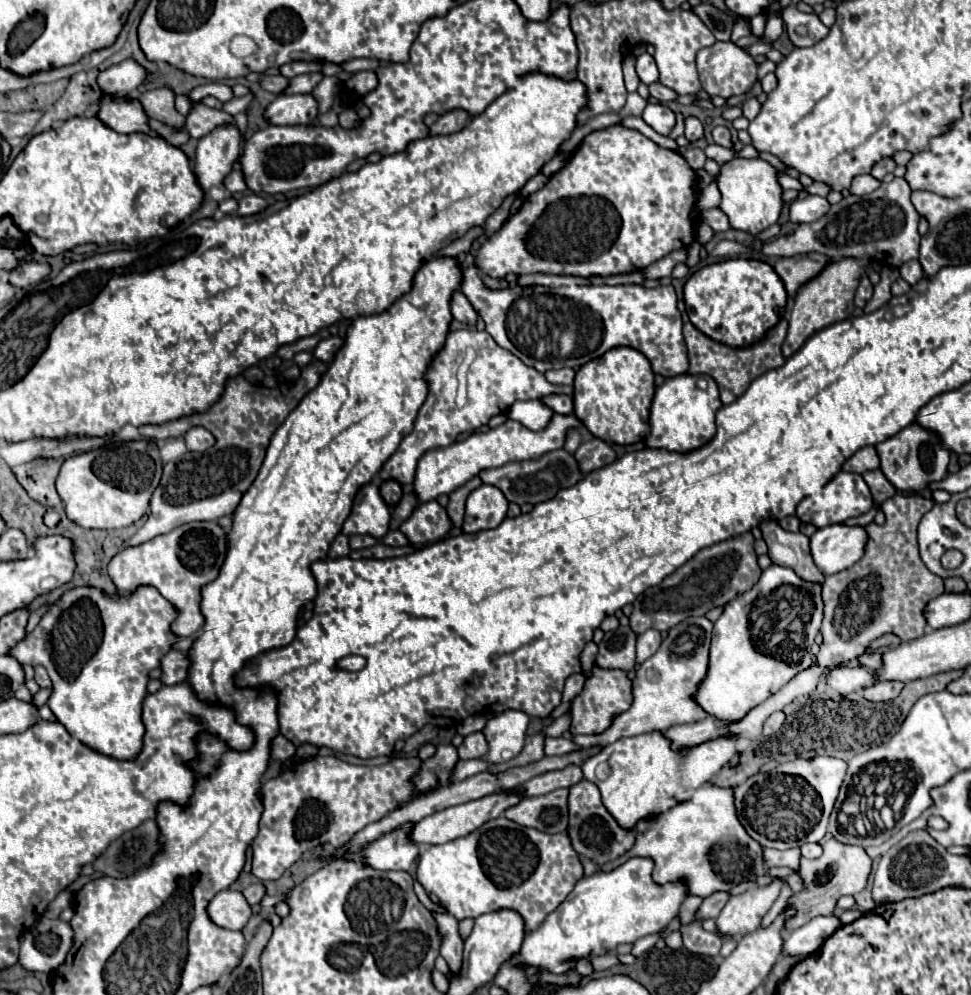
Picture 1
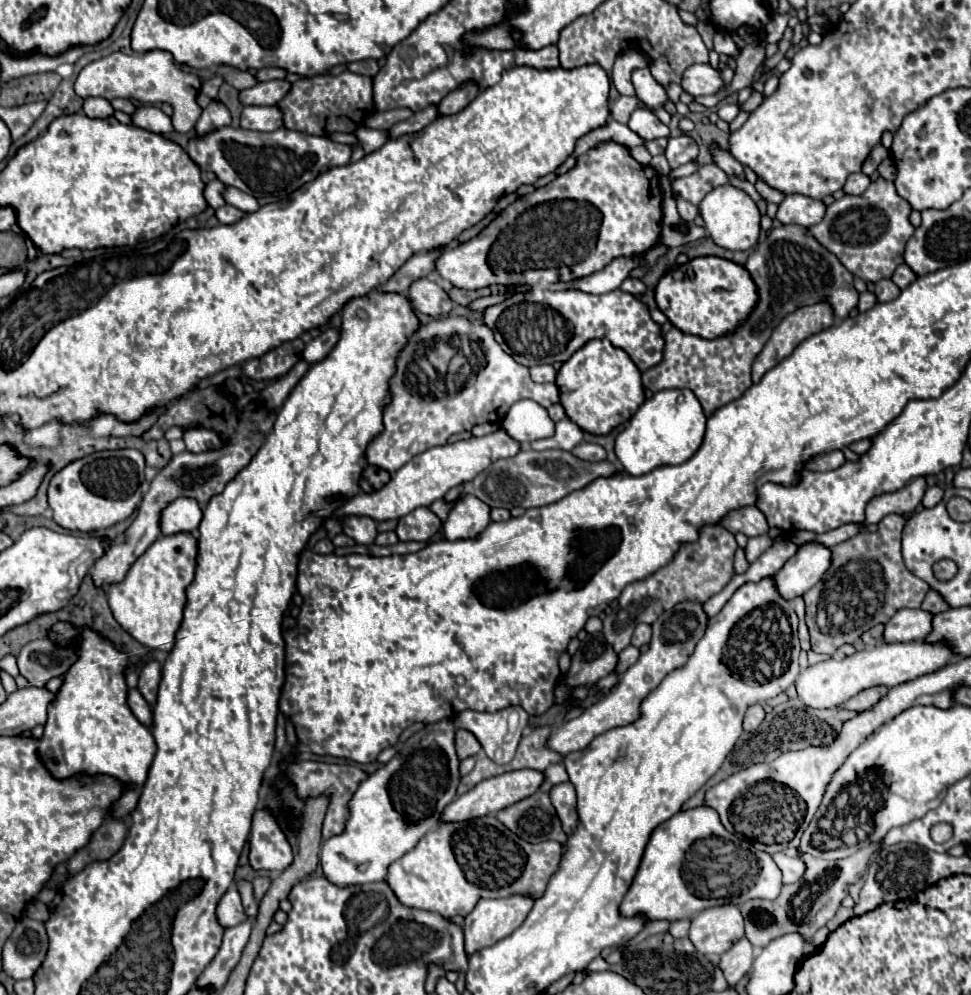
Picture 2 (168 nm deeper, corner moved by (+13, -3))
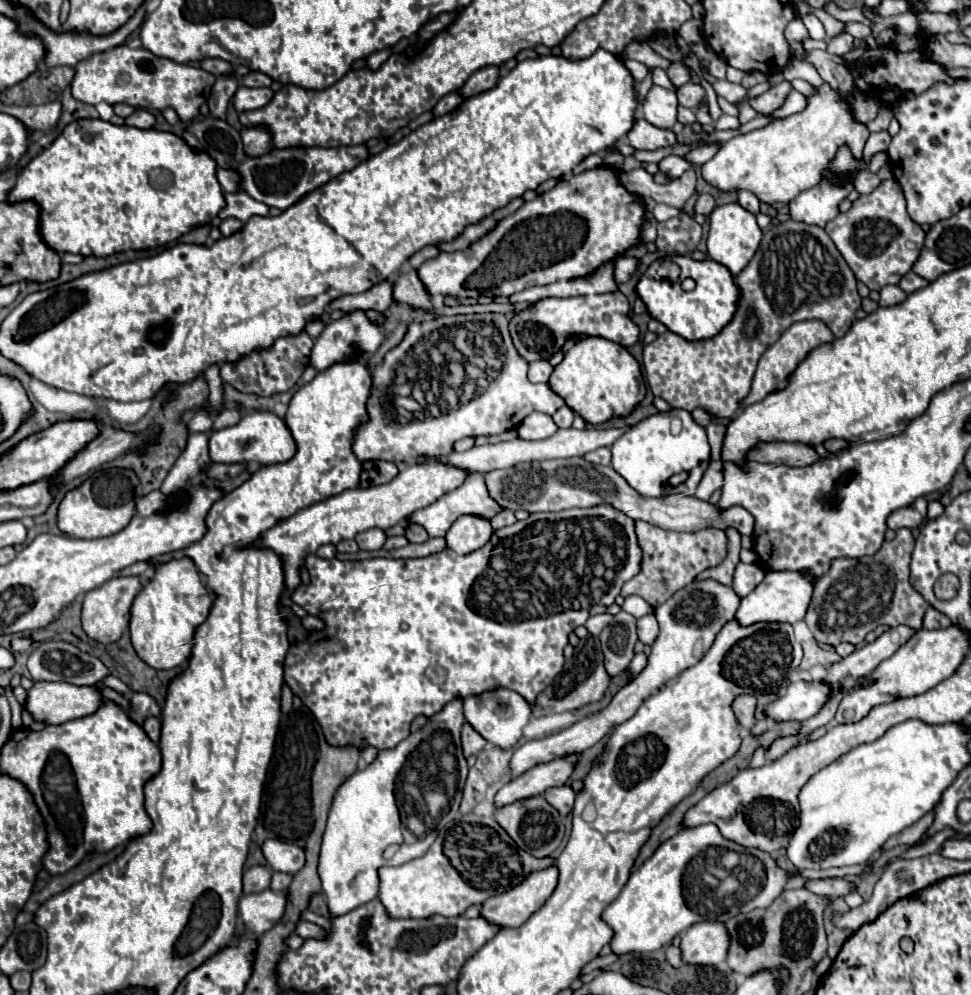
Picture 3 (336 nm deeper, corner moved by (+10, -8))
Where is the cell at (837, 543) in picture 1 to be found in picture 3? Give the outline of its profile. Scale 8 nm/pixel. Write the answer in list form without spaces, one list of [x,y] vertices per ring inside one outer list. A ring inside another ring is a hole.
[[[767,572],[763,582],[753,592],[749,592],[745,598],[741,598],[741,606],[735,614],[735,620],[739,620],[739,624],[743,624],[743,628],[757,624],[757,622],[795,624],[805,618],[811,594],[813,594],[813,584],[807,574],[803,574],[803,572]]]

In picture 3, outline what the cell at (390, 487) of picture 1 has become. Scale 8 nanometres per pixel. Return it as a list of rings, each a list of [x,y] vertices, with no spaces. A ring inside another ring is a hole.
[[[369,460],[363,462],[363,472],[361,472],[361,488],[369,488],[369,486],[379,486],[379,484],[387,484],[397,476],[397,464],[385,462],[385,460]]]

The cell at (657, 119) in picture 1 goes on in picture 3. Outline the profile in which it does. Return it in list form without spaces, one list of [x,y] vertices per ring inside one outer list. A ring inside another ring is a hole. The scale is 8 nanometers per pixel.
[[[639,118],[635,122],[635,126],[627,134],[627,138],[629,138],[629,144],[635,150],[657,150],[657,148],[665,148],[665,146],[677,144],[677,136],[671,130],[655,128],[653,124],[649,124],[643,118]]]

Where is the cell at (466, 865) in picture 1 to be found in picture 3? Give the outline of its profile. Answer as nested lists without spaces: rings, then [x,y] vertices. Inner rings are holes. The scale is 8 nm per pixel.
[[[463,814],[463,816],[457,816],[455,820],[451,820],[451,824],[447,824],[447,828],[439,830],[437,840],[431,844],[431,848],[427,850],[425,856],[415,858],[415,860],[403,864],[403,866],[383,866],[383,868],[379,868],[379,900],[381,900],[381,904],[385,906],[385,910],[387,910],[387,914],[391,918],[429,918],[429,916],[435,916],[435,914],[441,914],[441,916],[461,916],[471,904],[481,904],[481,902],[485,902],[487,898],[491,898],[495,894],[501,894],[501,892],[511,890],[513,886],[517,886],[519,882],[523,882],[533,870],[543,870],[543,868],[551,866],[553,862],[555,860],[551,860],[551,858],[539,860],[539,858],[533,858],[531,854],[519,850],[517,844],[509,838],[509,834],[493,818],[483,818],[483,816],[475,816],[475,814]]]

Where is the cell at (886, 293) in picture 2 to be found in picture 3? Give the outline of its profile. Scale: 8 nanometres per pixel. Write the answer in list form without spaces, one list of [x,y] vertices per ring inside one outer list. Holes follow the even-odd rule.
[[[885,286],[881,290],[881,300],[879,306],[895,306],[899,302],[903,302],[907,298],[907,294],[899,288],[899,286]]]

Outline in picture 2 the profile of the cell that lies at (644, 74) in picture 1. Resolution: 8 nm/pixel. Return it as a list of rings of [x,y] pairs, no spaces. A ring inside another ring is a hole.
[[[644,67],[644,69],[636,69],[632,73],[632,83],[634,83],[634,89],[636,89],[636,97],[646,103],[650,109],[654,107],[662,107],[668,99],[666,95],[666,89],[656,83],[656,79],[650,75],[650,69]]]

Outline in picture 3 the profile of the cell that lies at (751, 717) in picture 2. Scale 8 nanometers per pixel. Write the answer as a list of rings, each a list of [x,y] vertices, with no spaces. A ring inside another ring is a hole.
[[[743,694],[743,696],[737,696],[731,704],[739,724],[751,728],[755,724],[755,696],[751,694]]]

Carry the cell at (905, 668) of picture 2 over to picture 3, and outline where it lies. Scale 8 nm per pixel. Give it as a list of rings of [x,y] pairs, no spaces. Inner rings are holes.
[[[795,682],[787,688],[787,694],[777,698],[775,702],[769,702],[765,706],[765,716],[775,722],[795,720],[803,722],[819,712],[819,708],[829,700],[831,688],[823,682]]]

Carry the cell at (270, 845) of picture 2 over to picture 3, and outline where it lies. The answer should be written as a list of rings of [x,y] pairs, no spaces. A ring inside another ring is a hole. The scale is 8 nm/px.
[[[265,840],[263,854],[267,864],[277,872],[295,874],[295,846],[277,844],[275,840]]]

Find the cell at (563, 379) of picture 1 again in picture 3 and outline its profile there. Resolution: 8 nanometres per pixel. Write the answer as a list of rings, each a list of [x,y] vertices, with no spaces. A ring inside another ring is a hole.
[[[547,360],[529,362],[529,380],[531,382],[547,382],[553,372],[553,366]]]

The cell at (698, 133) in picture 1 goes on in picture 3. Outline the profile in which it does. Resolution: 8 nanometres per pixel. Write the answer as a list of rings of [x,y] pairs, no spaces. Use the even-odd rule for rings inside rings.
[[[667,156],[667,158],[663,158],[661,162],[659,162],[659,170],[663,172],[663,174],[667,174],[671,180],[675,180],[675,178],[679,178],[685,170],[689,170],[689,162],[687,160],[683,160],[683,158],[679,158],[679,156]]]

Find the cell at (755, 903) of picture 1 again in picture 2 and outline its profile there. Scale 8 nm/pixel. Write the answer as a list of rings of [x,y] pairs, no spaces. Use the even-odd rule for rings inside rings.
[[[726,903],[726,905],[720,905],[720,907],[710,907],[708,911],[700,911],[700,915],[696,915],[692,919],[690,933],[688,933],[690,941],[694,943],[694,947],[702,955],[722,955],[742,935],[744,935],[744,917],[740,915],[740,907],[736,907],[732,903]]]

